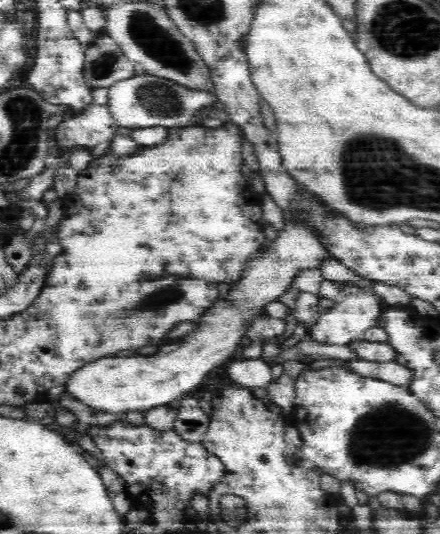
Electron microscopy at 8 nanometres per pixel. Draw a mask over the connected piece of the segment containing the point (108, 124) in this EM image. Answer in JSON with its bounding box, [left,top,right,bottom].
[53,105,118,150]

